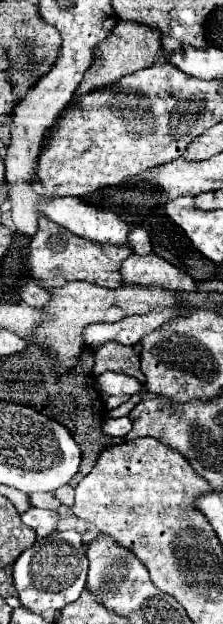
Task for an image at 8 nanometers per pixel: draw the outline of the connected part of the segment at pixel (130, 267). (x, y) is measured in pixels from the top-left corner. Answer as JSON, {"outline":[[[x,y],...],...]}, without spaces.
{"outline":[[[131,254],[121,266],[121,274],[127,284],[133,284],[133,282],[139,282],[145,286],[155,284],[177,292],[195,290],[193,278],[181,274],[181,270],[177,270],[175,266],[169,266],[169,262],[165,262],[163,258],[157,258],[155,254],[149,254],[149,256]]]}

